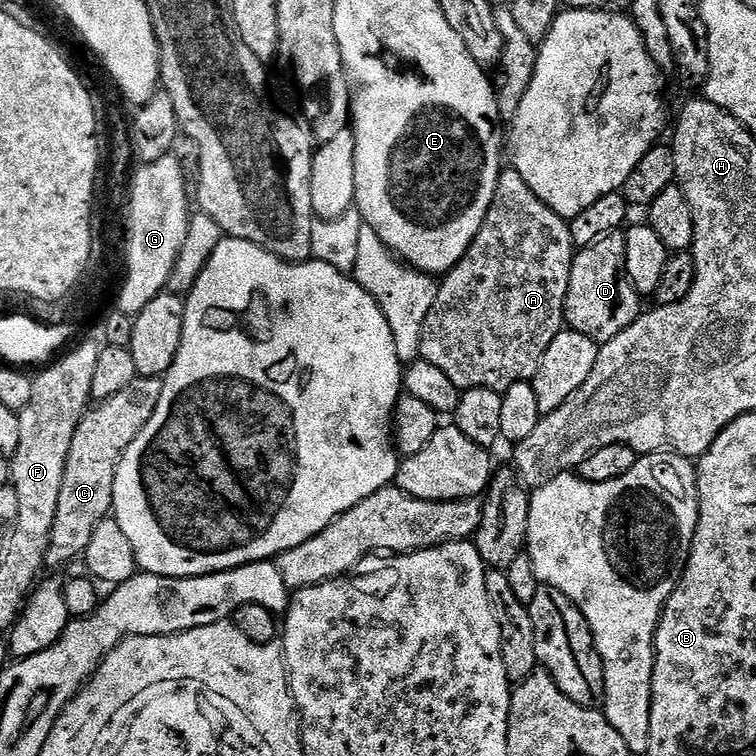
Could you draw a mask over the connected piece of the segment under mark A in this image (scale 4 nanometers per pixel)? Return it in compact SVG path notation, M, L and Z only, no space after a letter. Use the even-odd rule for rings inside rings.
M505 167L482 230L478 230L463 258L443 273L439 281L434 306L422 326L419 359L438 366L461 390L489 388L502 394L510 386L530 382L538 374L538 366L542 366L546 346L554 342L559 332L565 331L564 303L572 257L577 251L569 221L543 204L515 167Z

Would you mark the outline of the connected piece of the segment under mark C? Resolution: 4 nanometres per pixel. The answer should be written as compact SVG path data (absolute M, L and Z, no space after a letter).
M141 376L130 382L118 394L110 398L93 403L78 422L78 430L74 430L74 442L70 442L70 454L66 458L66 470L62 474L62 490L58 494L58 508L54 514L54 524L50 530L48 553L44 556L44 563L50 569L60 568L72 559L83 557L84 551L90 546L90 534L94 534L94 526L105 519L112 512L114 498L114 478L124 457L124 451L138 438L138 434L150 422L154 410L158 406L158 398L162 398L163 379L158 376Z

